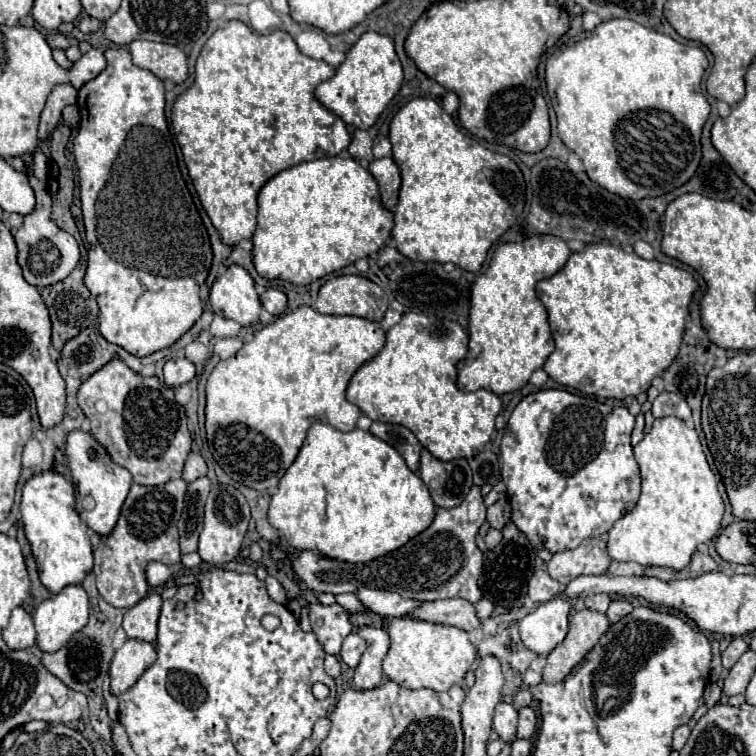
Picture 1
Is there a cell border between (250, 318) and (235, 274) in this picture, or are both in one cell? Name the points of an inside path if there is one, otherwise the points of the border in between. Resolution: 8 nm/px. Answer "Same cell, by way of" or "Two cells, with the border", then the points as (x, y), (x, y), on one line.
Same cell, by way of (237, 293)

